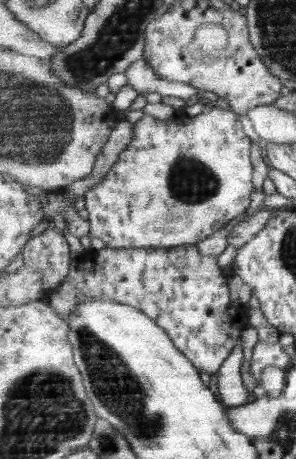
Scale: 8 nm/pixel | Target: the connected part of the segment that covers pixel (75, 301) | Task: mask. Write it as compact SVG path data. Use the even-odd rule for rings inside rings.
M196 244L161 248L105 246L97 252L85 251L72 265L71 275L67 276L57 290L48 292L46 300L67 322L70 314L85 298L109 299L141 309L170 333L174 344L190 357L200 372L215 374L241 342L242 332L249 326L247 305L233 306L231 288L227 284L228 277L226 269L217 264L217 257L203 255Z

